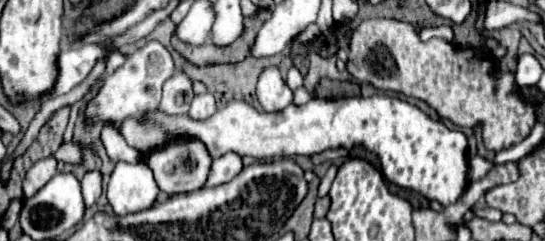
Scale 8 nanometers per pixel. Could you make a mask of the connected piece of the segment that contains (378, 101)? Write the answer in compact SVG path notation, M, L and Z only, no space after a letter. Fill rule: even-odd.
M386 94L338 100L314 96L304 106L290 104L274 114L258 112L252 104L234 100L204 122L188 116L168 116L154 110L142 118L130 118L122 122L120 132L136 150L162 146L172 134L198 138L206 144L212 158L218 158L226 152L252 156L256 160L294 154L310 156L328 148L350 150L352 146L360 144L378 154L382 160L382 174L388 182L416 190L428 200L438 200L440 204L448 206L454 204L468 188L468 138L464 132L450 130L444 126L444 122L426 116L418 106Z

